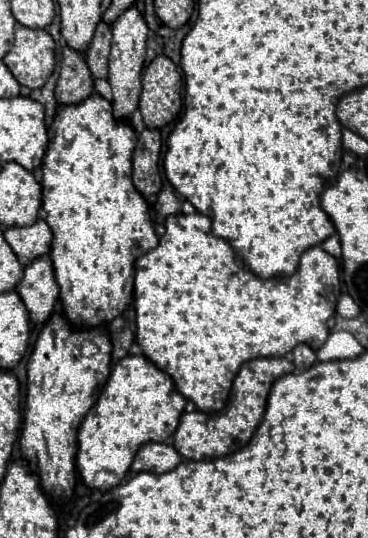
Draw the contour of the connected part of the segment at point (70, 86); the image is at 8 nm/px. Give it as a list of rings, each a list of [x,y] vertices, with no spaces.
[[[63,48],[59,80],[55,88],[57,104],[81,104],[93,94],[93,80],[85,54],[79,54],[71,48]]]

